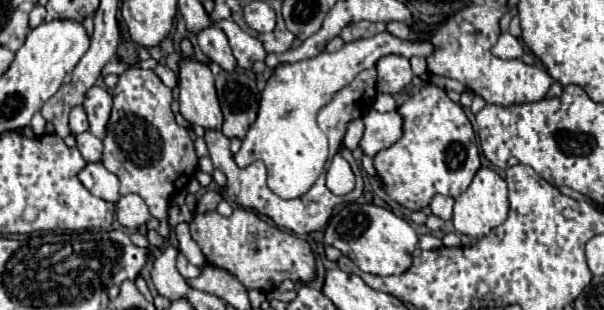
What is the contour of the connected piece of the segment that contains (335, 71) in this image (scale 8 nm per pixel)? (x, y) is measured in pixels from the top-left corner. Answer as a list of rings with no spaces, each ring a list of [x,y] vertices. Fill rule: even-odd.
[[[388,30],[364,40],[344,44],[338,52],[322,52],[314,58],[294,64],[280,64],[274,68],[260,98],[258,118],[248,128],[240,152],[234,156],[240,168],[262,160],[268,168],[268,188],[280,198],[298,198],[310,190],[322,174],[328,160],[326,134],[316,124],[316,112],[346,84],[350,84],[362,70],[374,68],[374,62],[386,54],[404,54],[406,58],[428,58],[434,52],[430,42],[400,40]]]

